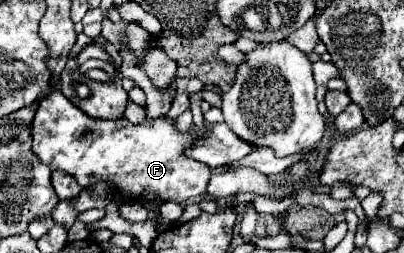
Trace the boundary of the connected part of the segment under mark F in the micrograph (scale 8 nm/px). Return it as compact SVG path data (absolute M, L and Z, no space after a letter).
M54 90L46 98L40 100L38 110L32 118L32 152L40 158L42 164L50 166L50 170L62 170L72 174L82 188L90 188L98 182L114 184L116 190L130 196L130 200L174 200L174 202L186 202L190 198L196 198L206 192L206 184L210 180L210 168L202 162L184 158L182 150L192 140L192 132L178 132L174 128L172 120L158 118L154 122L146 120L140 126L130 124L126 118L120 122L104 122L88 118L78 106L68 102L60 90Z

